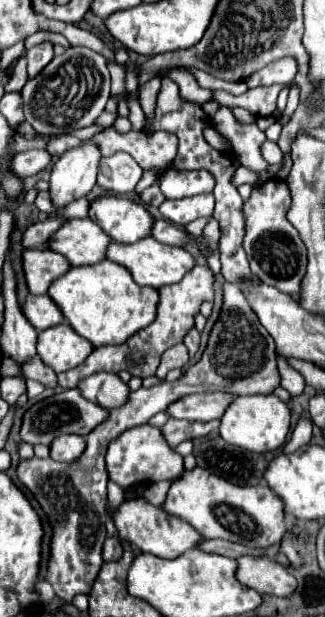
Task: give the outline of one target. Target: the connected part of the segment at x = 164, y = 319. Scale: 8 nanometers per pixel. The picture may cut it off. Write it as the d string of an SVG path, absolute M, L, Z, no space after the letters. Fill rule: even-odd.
M194 266L182 282L174 286L162 286L160 290L160 302L158 302L158 314L156 320L146 326L142 332L136 332L134 336L128 338L128 342L118 344L118 346L100 346L94 348L94 352L86 358L84 364L58 374L58 384L62 388L74 388L78 380L94 374L94 372L122 372L128 370L132 376L138 378L148 378L156 374L156 368L160 364L160 356L164 350L172 348L174 344L182 342L184 336L194 328L194 318L200 312L202 302L214 302L214 274L208 266Z

